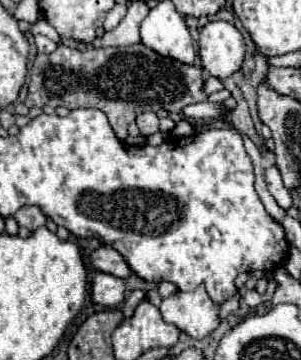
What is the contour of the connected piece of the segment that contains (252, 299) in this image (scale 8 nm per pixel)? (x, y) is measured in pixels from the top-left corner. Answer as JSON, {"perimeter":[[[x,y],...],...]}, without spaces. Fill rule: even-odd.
{"perimeter":[[[269,282],[269,288],[267,288],[267,292],[265,292],[265,294],[257,294],[255,290],[247,290],[247,292],[243,294],[243,300],[247,302],[247,306],[249,306],[249,308],[255,308],[255,306],[259,306],[261,302],[269,300],[269,298],[273,296],[273,292],[275,292],[275,284],[273,284],[273,282]]]}

